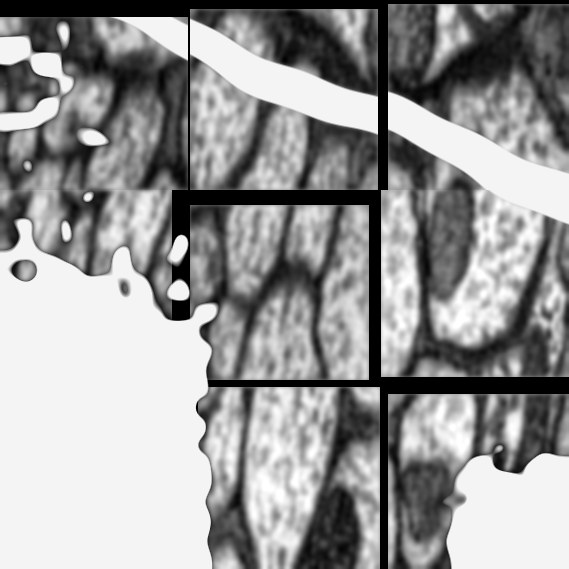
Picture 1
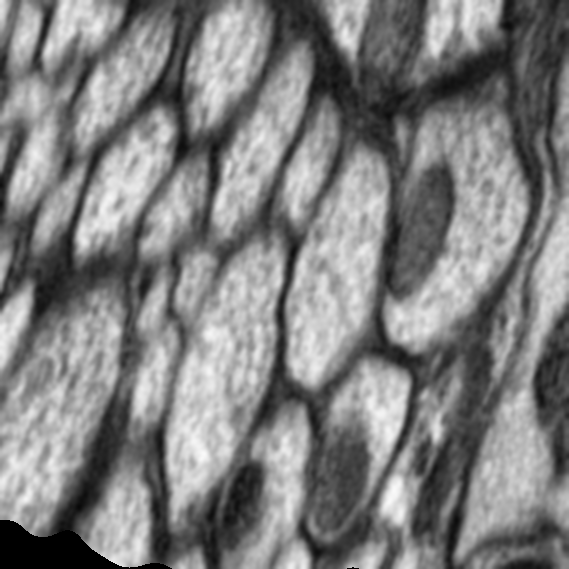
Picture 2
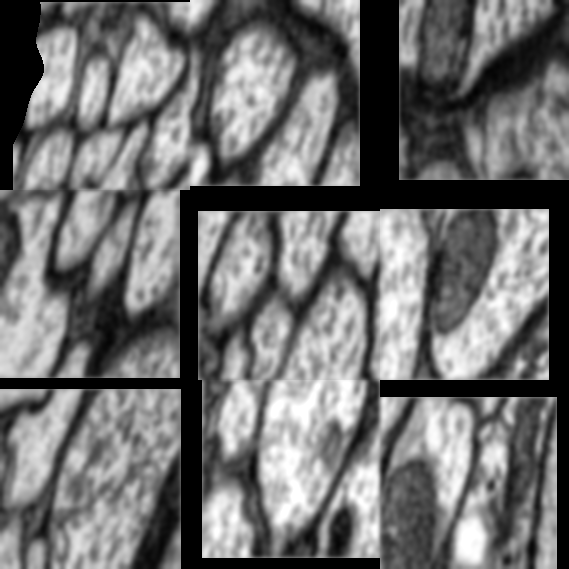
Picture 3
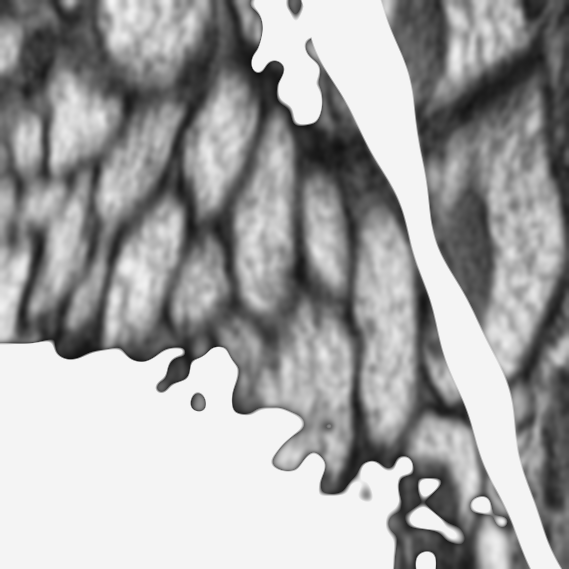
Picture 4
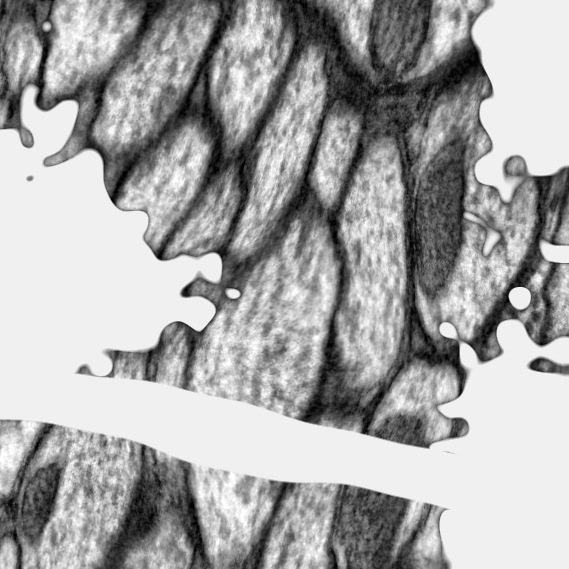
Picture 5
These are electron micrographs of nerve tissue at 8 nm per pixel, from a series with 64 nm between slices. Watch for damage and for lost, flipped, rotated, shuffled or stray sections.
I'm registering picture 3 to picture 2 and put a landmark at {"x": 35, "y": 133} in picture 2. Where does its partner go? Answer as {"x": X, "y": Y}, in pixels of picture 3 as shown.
{"x": 84, "y": 196}

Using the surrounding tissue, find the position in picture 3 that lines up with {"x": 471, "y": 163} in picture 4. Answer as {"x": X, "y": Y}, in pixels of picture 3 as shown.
{"x": 508, "y": 120}

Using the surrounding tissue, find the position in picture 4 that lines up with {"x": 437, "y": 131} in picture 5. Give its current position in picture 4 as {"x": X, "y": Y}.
{"x": 452, "y": 160}

